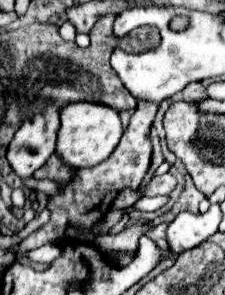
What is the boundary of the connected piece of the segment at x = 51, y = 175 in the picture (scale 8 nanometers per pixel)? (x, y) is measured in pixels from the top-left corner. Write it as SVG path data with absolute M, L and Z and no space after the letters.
M56 153L48 159L48 163L44 167L40 167L40 171L36 171L36 179L52 179L56 183L68 183L72 179L72 167L68 167Z

